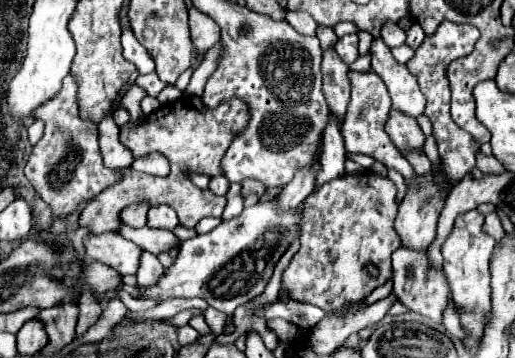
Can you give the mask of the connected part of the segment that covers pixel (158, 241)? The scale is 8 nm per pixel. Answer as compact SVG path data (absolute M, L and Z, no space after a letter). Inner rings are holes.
M121 225L117 231L117 235L137 243L141 249L147 249L147 251L153 251L155 255L161 253L161 251L167 251L171 249L173 245L179 243L179 239L171 233L171 231L165 231L165 229L151 229L151 227L141 227L141 229L133 229L129 225Z

